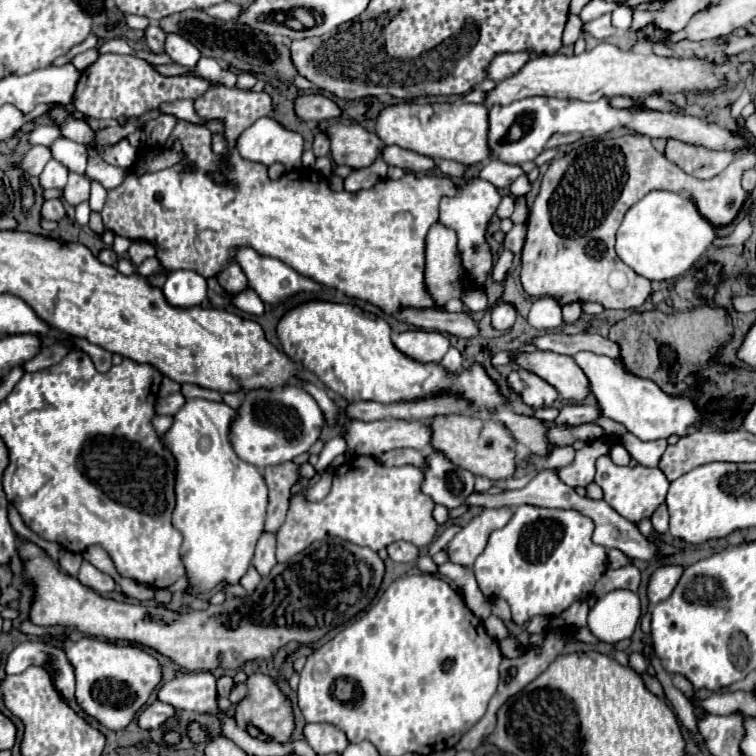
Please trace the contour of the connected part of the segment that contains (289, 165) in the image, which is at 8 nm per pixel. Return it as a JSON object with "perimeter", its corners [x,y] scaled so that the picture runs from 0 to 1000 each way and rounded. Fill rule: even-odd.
{"perimeter":[[[360,153],[341,156],[333,167],[320,172],[312,185],[315,201],[323,212],[344,217],[376,217],[378,228],[386,228],[399,220],[402,185],[394,175],[376,169]]]}

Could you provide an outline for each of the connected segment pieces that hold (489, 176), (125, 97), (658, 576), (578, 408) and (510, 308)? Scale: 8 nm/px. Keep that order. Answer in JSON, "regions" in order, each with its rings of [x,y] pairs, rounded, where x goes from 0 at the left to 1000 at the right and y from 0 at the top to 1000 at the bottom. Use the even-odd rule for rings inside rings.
{"regions":[[[[648,212],[646,220],[638,222],[635,235],[646,238],[648,243],[653,243],[656,249],[672,249],[685,233],[690,233],[693,225],[688,220],[672,220],[669,214],[661,212]]],[[[135,71],[116,93],[108,95],[95,140],[127,159],[156,159],[159,153],[185,156],[193,148],[209,146],[217,135],[235,135],[246,130],[259,132],[283,114],[288,111],[257,98],[217,101],[204,90],[201,82],[175,71]]],[[[899,749],[870,751],[860,767],[860,775],[857,775],[860,796],[870,799],[870,796],[884,794],[889,788],[889,780],[894,778],[894,770],[899,767],[899,759],[902,759]]],[[[751,534],[741,542],[738,553],[733,556],[733,561],[751,561],[751,563],[767,563],[775,558],[783,558],[786,553],[791,553],[791,542],[788,537],[772,537],[772,534]]],[[[664,399],[651,410],[651,431],[659,437],[672,437],[683,426],[683,407],[675,399]]]]}

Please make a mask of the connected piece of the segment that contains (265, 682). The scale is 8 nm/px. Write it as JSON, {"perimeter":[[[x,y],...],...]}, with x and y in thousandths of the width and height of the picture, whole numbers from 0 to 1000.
{"perimeter":[[[333,892],[323,905],[310,907],[304,926],[312,931],[312,952],[317,960],[325,960],[325,955],[333,955],[336,960],[347,963],[352,971],[357,971],[368,981],[378,981],[389,968],[389,950],[384,929],[376,923],[373,913],[360,902],[357,894],[349,892]]]}

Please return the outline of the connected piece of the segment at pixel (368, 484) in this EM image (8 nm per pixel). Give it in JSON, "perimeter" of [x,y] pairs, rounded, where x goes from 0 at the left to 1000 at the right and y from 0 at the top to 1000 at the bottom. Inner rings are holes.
{"perimeter":[[[463,603],[444,619],[439,651],[429,661],[410,664],[399,651],[386,656],[378,690],[368,701],[365,741],[378,743],[429,709],[450,709],[492,728],[511,725],[524,714],[542,717],[553,725],[566,722],[574,714],[579,693],[571,683],[571,659],[556,648],[558,635],[561,630],[550,616],[511,619],[495,606]]]}

